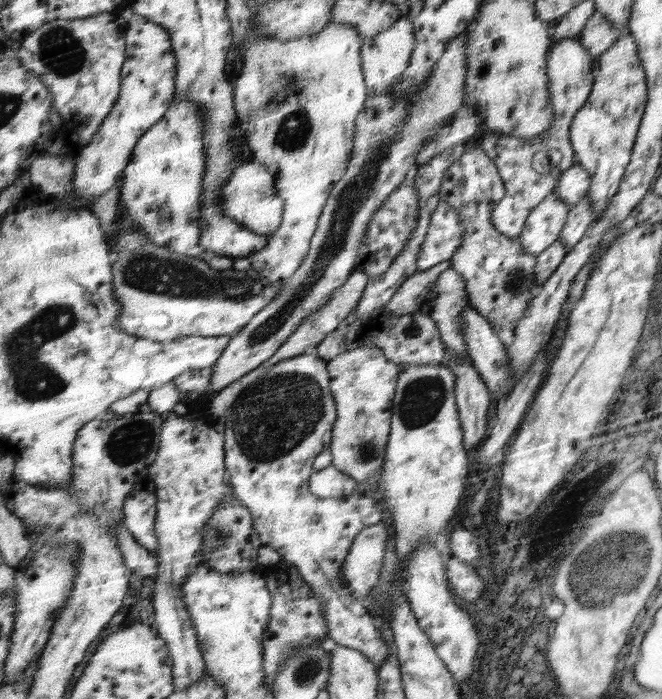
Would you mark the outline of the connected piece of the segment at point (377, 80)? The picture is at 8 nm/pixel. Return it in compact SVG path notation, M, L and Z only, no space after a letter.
M404 18L392 23L392 26L386 28L386 30L381 30L375 37L363 38L360 58L367 93L370 96L388 95L391 92L392 86L396 86L396 82L400 80L404 70L407 69L415 44L413 22Z

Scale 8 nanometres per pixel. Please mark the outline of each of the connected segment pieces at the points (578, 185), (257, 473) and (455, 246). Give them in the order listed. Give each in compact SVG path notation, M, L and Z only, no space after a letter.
M579 164L565 170L552 193L558 193L562 201L574 206L579 200L587 196L592 184L591 174Z
M314 351L302 353L301 355L278 361L270 370L266 371L263 377L258 378L255 382L252 382L246 387L246 389L236 398L233 405L228 409L228 413L225 415L225 480L230 486L230 492L236 496L238 501L242 502L243 507L249 510L253 520L253 532L256 534L257 542L260 545L270 546L277 550L281 556L282 561L292 563L297 566L299 574L306 581L306 586L310 588L312 594L315 594L320 603L325 608L325 619L327 620L328 636L336 642L337 645L352 647L354 650L362 651L377 667L379 667L389 656L389 648L385 641L384 634L378 626L376 618L373 618L372 614L368 610L366 604L351 596L352 593L346 589L343 580L341 580L341 570L343 568L344 561L346 561L347 554L351 550L354 540L362 530L369 526L378 524L383 516L383 510L380 506L376 505L371 496L361 495L360 493L354 493L349 497L342 498L316 498L316 495L310 494L311 489L311 477L315 474L317 468L314 468L314 462L318 458L318 454L324 450L329 449L332 444L332 430L334 430L334 423L336 421L336 405L334 397L330 392L330 379L327 369L327 361L321 359Z
M440 201L417 258L418 270L428 270L455 256L463 242L462 233L464 227L455 208L446 201Z

